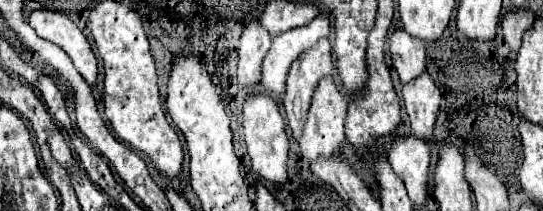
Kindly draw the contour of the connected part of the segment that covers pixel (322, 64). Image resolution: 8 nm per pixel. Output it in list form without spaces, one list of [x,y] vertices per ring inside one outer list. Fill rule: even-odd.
[[[322,38],[318,46],[306,50],[306,54],[298,56],[286,78],[286,94],[284,94],[284,110],[288,118],[288,126],[294,138],[300,138],[302,124],[306,120],[306,112],[310,108],[310,98],[316,90],[316,84],[322,76],[332,74],[332,54],[328,38]]]

